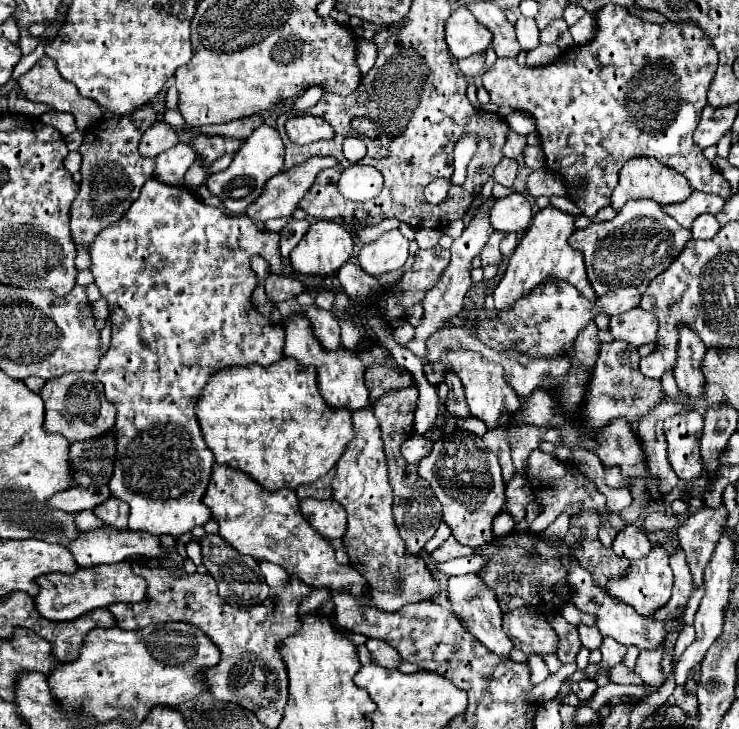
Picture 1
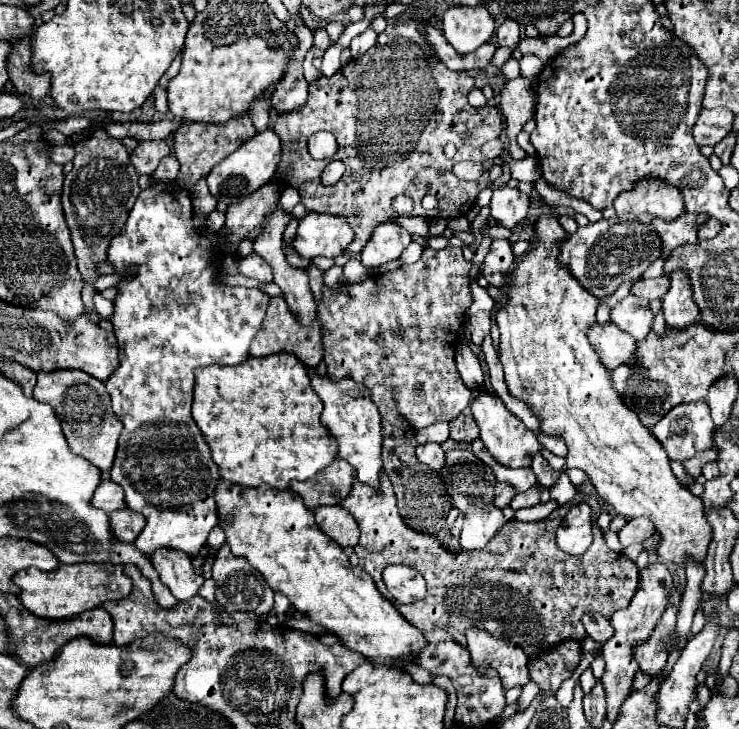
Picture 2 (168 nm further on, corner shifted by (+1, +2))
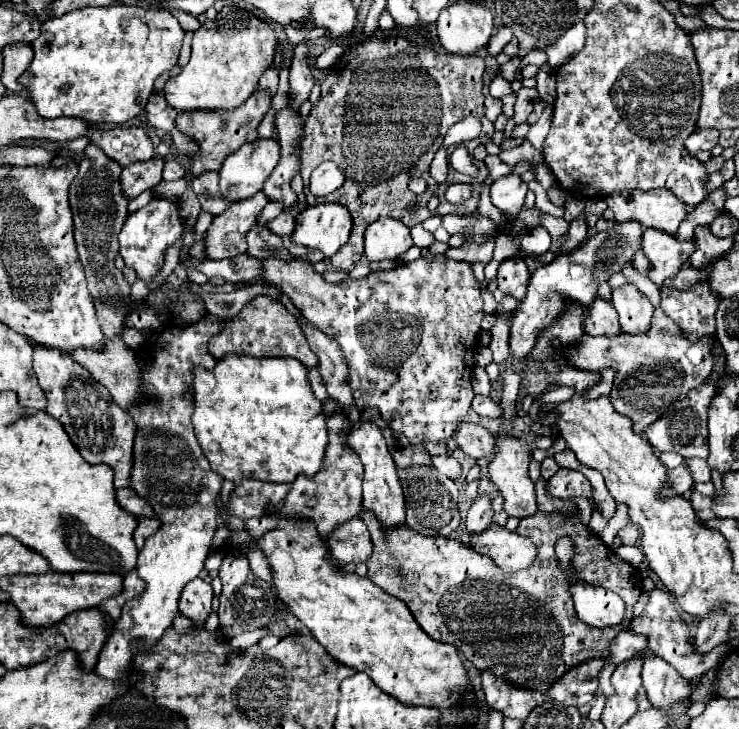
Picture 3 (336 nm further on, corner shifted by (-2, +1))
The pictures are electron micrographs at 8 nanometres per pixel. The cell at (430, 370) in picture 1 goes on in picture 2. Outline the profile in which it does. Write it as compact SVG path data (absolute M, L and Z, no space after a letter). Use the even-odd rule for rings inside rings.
M424 249L422 257L412 265L402 265L384 275L376 275L356 285L342 285L340 291L324 287L318 305L318 319L324 327L324 361L332 379L350 375L356 383L372 389L378 383L398 387L398 411L414 429L428 427L438 421L452 421L466 411L472 391L464 385L456 363L454 349L464 323L464 311L472 303L468 289L470 263L462 257L462 249Z

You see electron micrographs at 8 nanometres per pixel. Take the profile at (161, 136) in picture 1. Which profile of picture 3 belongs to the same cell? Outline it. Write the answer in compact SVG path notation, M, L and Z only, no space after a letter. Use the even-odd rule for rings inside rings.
M161 158L125 166L121 172L121 192L125 192L129 200L133 200L141 192L153 190L161 182L161 170L163 170Z

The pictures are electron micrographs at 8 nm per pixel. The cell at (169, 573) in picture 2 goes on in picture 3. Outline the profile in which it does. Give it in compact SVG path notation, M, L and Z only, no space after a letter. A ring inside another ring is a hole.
M195 578L185 586L185 592L179 600L179 610L183 616L187 616L193 624L205 624L205 620L211 614L211 602L213 602L213 588L201 578Z

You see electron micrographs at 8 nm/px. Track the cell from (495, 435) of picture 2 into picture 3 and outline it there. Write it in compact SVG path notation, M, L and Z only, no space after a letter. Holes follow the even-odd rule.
M501 432L495 440L497 440L497 448L495 448L497 452L495 452L495 458L489 462L489 478L493 480L493 484L499 488L503 496L503 510L509 516L515 516L519 520L525 516L533 516L537 512L535 486L529 478L529 458L531 458L533 446L525 438L513 438L513 436L507 436L505 432Z

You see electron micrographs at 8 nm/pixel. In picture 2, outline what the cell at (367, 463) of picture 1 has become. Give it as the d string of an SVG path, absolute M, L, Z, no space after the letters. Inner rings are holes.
M384 471L378 491L354 479L350 495L342 499L340 505L352 513L360 527L360 541L354 547L360 567L370 573L378 591L394 603L402 617L424 633L434 627L444 627L456 639L462 639L468 627L484 627L492 635L508 635L508 639L520 645L526 655L534 657L542 649L548 649L568 637L582 639L586 635L580 623L584 613L598 611L604 617L610 617L616 609L628 607L638 587L636 563L606 547L602 529L596 523L596 517L602 513L602 505L598 499L584 493L578 493L570 503L556 509L540 523L520 523L516 519L508 521L482 551L458 551L454 555L448 547L442 547L434 535L418 533L406 527L396 509L396 497ZM580 501L592 507L594 543L584 555L574 557L560 551L554 535L558 523L566 517L566 511ZM392 563L414 567L420 575L424 575L428 593L422 601L414 603L414 607L398 605L390 597L382 581L382 571Z

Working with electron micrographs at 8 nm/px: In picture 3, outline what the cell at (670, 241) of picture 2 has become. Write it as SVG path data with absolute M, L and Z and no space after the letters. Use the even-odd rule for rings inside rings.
M647 228L643 232L641 248L651 264L651 272L647 272L647 278L655 282L659 288L663 288L663 282L667 278L673 278L687 262L687 258L693 254L695 244L691 240L679 242L675 236Z

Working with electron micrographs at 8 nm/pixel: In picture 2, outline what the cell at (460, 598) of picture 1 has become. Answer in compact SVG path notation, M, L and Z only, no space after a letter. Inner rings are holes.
M466 629L466 647L470 651L472 663L476 667L494 667L502 679L504 689L510 689L514 685L526 685L530 681L528 675L528 657L524 655L524 651L520 647L514 647L514 643L510 643L510 639L506 639L506 635L490 635L486 629Z

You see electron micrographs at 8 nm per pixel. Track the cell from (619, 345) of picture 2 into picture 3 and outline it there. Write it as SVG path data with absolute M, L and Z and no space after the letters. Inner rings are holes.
M597 296L597 300L593 300L593 304L589 304L585 308L583 328L589 336L603 336L603 334L617 336L617 334L621 334L621 328L617 324L617 312L615 312L613 304L603 300L601 296Z

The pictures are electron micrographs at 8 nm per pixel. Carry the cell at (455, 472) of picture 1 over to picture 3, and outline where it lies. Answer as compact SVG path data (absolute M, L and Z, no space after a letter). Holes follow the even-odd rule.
M491 524L485 532L471 536L471 548L489 556L503 572L529 568L537 558L537 548L531 540Z

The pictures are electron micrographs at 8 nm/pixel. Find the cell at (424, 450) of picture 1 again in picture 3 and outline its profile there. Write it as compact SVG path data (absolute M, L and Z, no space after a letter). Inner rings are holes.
M443 454L443 456L433 456L433 466L443 472L445 476L449 476L451 480L457 480L461 476L461 464L449 456L449 454Z

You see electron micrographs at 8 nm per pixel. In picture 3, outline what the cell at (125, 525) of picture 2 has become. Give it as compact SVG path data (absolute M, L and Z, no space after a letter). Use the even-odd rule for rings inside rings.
M139 518L139 526L137 526L137 530L135 530L135 544L137 544L139 550L143 548L143 542L145 542L153 532L157 532L159 526L161 526L161 520L157 520L157 518Z

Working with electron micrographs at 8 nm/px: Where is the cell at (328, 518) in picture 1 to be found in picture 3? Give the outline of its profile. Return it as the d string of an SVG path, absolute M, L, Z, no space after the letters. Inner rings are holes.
M353 518L345 522L341 528L337 528L329 536L329 550L341 566L365 562L373 552L365 522L361 518Z

